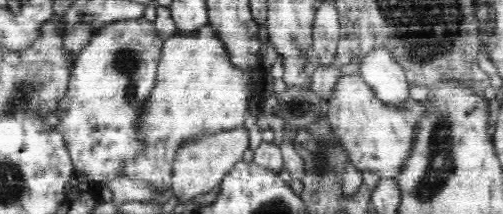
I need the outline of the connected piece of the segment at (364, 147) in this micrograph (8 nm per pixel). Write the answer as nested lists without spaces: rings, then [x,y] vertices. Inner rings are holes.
[[[360,74],[341,76],[327,99],[327,120],[339,136],[339,144],[347,150],[353,166],[363,174],[394,178],[411,157],[412,143],[419,130],[420,119],[428,114],[424,104],[409,98],[402,106],[387,104],[375,96],[373,88]]]

